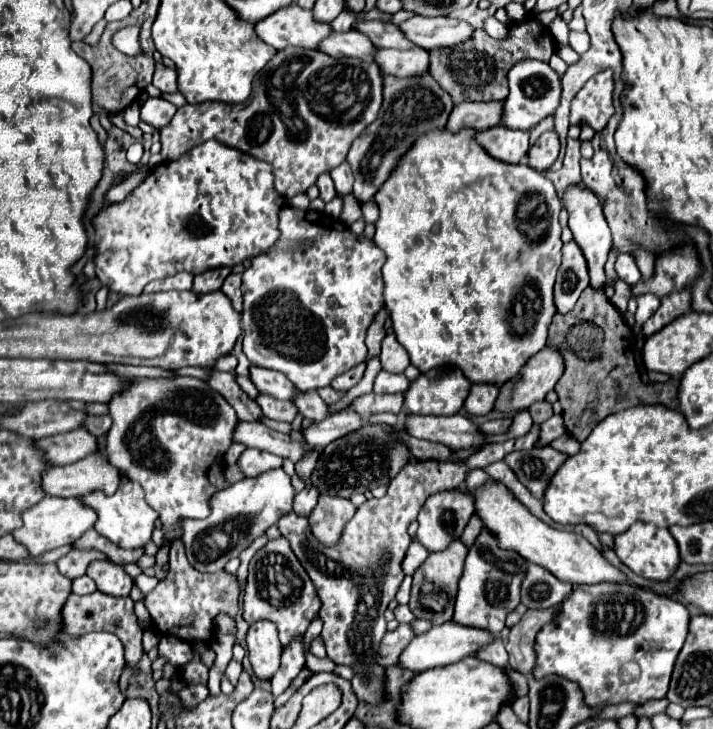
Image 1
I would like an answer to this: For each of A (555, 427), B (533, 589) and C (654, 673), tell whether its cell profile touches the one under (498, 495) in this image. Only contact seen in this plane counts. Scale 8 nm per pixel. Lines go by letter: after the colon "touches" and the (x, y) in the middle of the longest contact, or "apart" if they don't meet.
A: apart
B: touches (552, 573)
C: touches (601, 582)

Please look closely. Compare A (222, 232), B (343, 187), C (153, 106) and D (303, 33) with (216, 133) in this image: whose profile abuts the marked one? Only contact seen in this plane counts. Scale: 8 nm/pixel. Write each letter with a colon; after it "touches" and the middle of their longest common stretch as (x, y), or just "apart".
A: touches (237, 150)
B: touches (336, 166)
C: touches (169, 121)
D: touches (297, 46)

